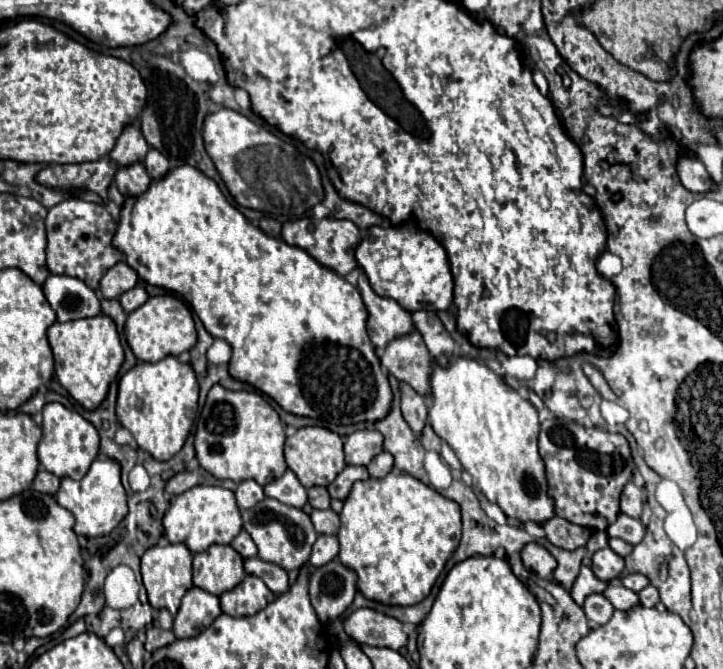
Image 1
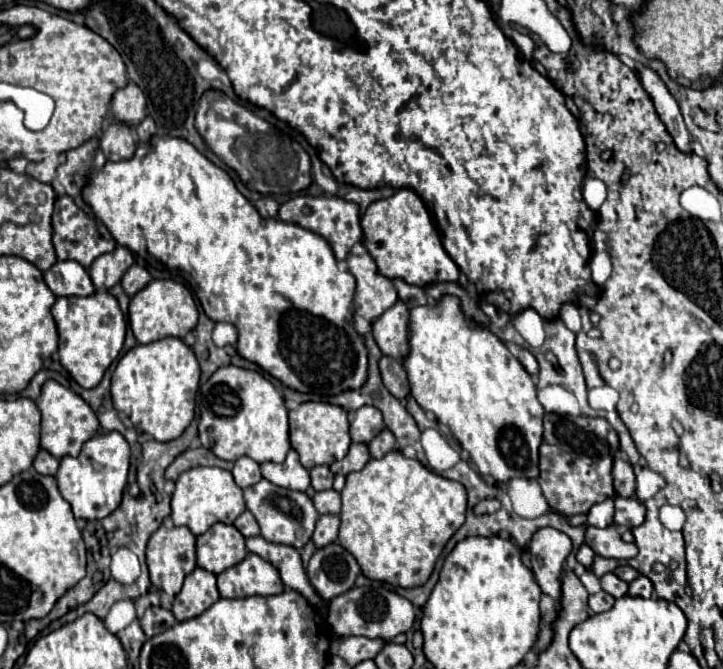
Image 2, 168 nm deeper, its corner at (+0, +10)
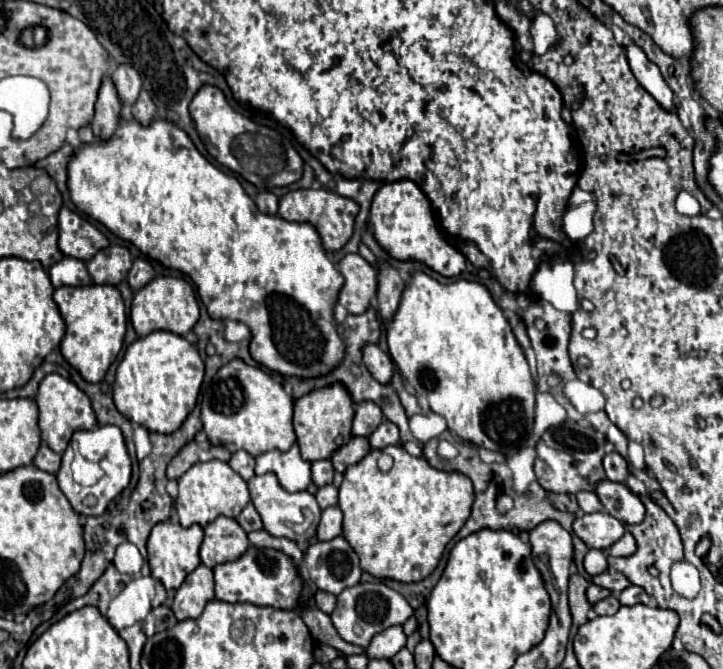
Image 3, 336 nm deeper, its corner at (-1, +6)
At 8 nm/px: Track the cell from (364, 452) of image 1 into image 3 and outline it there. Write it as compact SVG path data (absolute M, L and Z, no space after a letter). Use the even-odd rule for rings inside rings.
M372 401L358 403L352 435L354 437L370 437L378 429L378 425L382 423L382 417L384 417L382 409L378 405L374 405Z

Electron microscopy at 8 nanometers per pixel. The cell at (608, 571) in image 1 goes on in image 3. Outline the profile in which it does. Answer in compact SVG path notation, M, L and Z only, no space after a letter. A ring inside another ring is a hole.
M600 511L600 513L592 513L592 515L578 515L574 521L574 533L592 549L600 549L600 551L608 551L622 535L624 535L624 525Z

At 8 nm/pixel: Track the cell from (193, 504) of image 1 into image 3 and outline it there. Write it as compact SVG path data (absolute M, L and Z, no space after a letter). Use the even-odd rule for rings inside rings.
M206 461L206 463L192 465L178 479L178 487L180 487L180 493L174 501L174 505L176 505L182 527L190 527L190 525L206 527L220 515L234 519L250 501L246 481L242 477L238 477L238 473L234 473L230 469L230 465L224 461Z

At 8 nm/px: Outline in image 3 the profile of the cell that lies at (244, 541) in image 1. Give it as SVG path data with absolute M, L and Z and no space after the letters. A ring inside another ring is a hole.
M248 503L248 505L244 507L244 511L236 517L236 521L240 523L240 527L242 527L246 533L252 533L252 531L260 531L260 529L262 529L260 515L258 515L258 511L254 509L252 503Z

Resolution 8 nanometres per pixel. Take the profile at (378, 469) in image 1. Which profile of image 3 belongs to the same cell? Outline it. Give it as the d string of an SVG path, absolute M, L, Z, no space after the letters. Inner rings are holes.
M384 421L372 435L370 435L370 447L372 449L384 449L388 445L398 445L400 443L400 435L398 435L398 427L390 421Z

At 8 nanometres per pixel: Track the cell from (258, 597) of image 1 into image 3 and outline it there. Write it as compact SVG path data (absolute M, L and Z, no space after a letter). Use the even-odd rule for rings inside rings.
M248 547L248 551L224 565L214 567L214 581L216 581L216 599L226 603L254 603L254 605L270 605L278 609L298 609L298 593L302 589L302 583L298 581L298 569L294 569L294 563L284 553L278 553L274 549L258 549Z

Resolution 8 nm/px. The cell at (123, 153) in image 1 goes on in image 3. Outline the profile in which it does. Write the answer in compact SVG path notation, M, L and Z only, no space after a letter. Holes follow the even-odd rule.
M118 65L110 73L110 79L114 81L114 87L122 103L134 105L138 101L138 95L142 91L142 79L136 69L130 69L130 65Z

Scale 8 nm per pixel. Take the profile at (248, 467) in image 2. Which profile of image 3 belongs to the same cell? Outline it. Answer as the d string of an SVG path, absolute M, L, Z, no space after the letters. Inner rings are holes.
M236 451L228 463L244 481L250 481L254 477L254 457L246 451Z

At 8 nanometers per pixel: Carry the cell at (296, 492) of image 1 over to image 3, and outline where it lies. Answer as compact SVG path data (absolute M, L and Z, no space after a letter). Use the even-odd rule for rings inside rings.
M292 445L290 451L268 451L256 457L256 475L274 473L278 483L286 491L306 491L312 483L310 479L310 463L300 457L298 445Z

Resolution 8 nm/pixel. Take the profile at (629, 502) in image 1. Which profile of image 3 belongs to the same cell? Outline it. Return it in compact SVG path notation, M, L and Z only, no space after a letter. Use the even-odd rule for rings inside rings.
M608 453L604 457L604 469L606 477L616 483L626 483L630 471L628 471L628 461L620 453Z

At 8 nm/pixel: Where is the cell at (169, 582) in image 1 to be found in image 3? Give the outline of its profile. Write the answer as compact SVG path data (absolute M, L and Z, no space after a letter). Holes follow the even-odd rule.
M158 523L152 527L150 537L148 537L148 563L152 569L152 577L160 579L166 591L178 589L182 581L186 579L188 573L192 573L200 565L200 545L202 545L202 527L192 525L192 527L182 527L180 523Z

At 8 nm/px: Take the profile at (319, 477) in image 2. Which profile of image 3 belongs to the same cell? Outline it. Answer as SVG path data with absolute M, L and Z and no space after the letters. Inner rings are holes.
M328 459L312 463L312 481L314 481L316 487L330 485L332 477L334 477L334 467L332 467L332 463Z

